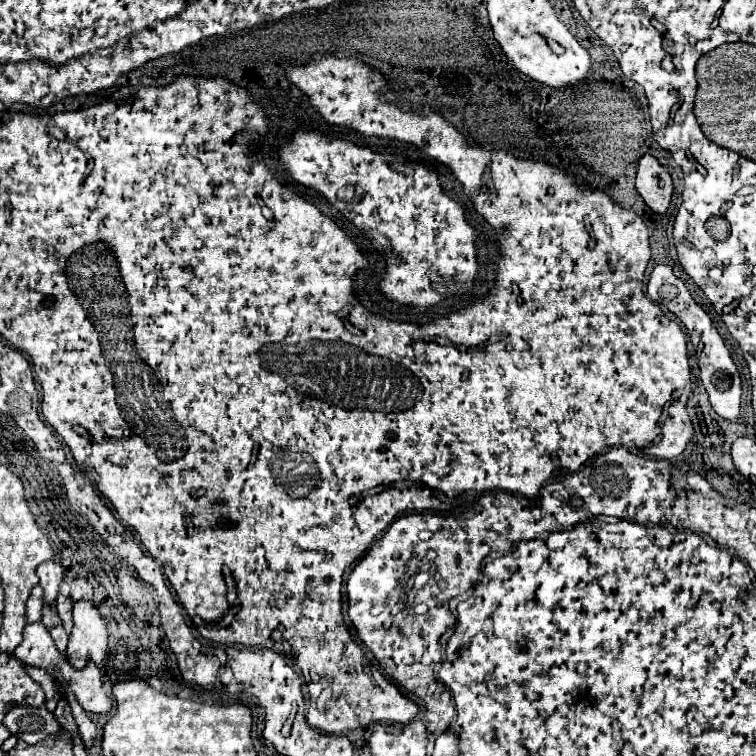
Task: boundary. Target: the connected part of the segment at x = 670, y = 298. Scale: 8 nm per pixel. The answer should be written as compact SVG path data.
M658 264L652 274L650 274L650 280L648 280L648 296L654 300L654 302L662 302L676 318L682 320L682 324L686 326L688 334L690 334L690 340L696 348L696 356L698 356L698 366L700 366L700 378L706 386L706 392L710 396L710 404L712 408L716 410L716 414L720 414L722 418L728 418L728 420L734 420L738 418L740 414L740 394L742 394L742 388L740 388L740 374L738 374L738 368L736 364L732 362L730 358L730 352L722 340L722 336L718 334L718 330L714 328L710 316L704 312L704 308L700 308L694 298L690 296L688 288L684 286L682 280L678 280L672 272L670 266L664 266L664 264Z

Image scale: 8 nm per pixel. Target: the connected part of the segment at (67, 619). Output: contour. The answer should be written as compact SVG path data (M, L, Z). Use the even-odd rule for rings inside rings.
M59 594L56 600L56 609L60 619L62 620L62 626L68 635L71 634L73 628L72 620L72 605L71 598L67 598L62 594Z

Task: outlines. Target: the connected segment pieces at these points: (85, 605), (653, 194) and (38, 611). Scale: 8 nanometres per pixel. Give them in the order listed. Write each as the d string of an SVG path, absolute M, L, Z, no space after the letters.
M78 602L74 604L74 632L70 636L68 644L68 658L74 668L86 668L88 662L94 662L98 668L104 664L108 654L108 634L106 634L106 624L100 618L98 610L90 602Z
M644 154L638 160L636 190L654 214L664 214L668 210L672 196L672 178L668 170L662 168L658 160L650 154Z
M40 586L32 590L32 596L28 598L28 604L26 604L26 614L28 614L28 622L42 620L42 588Z

